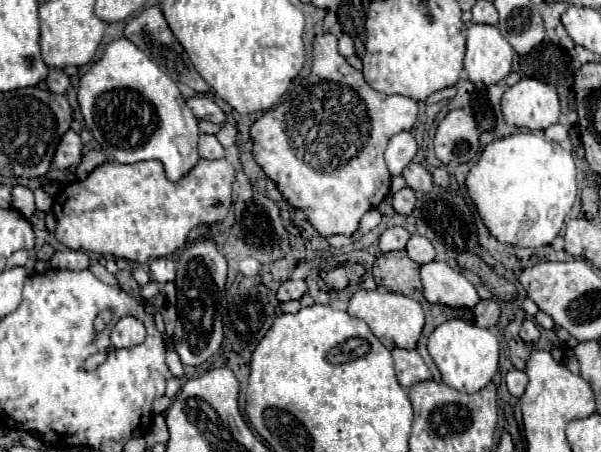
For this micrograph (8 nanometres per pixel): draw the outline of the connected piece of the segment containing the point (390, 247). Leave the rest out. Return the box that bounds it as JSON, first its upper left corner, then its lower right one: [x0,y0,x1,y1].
[379,227,411,253]

